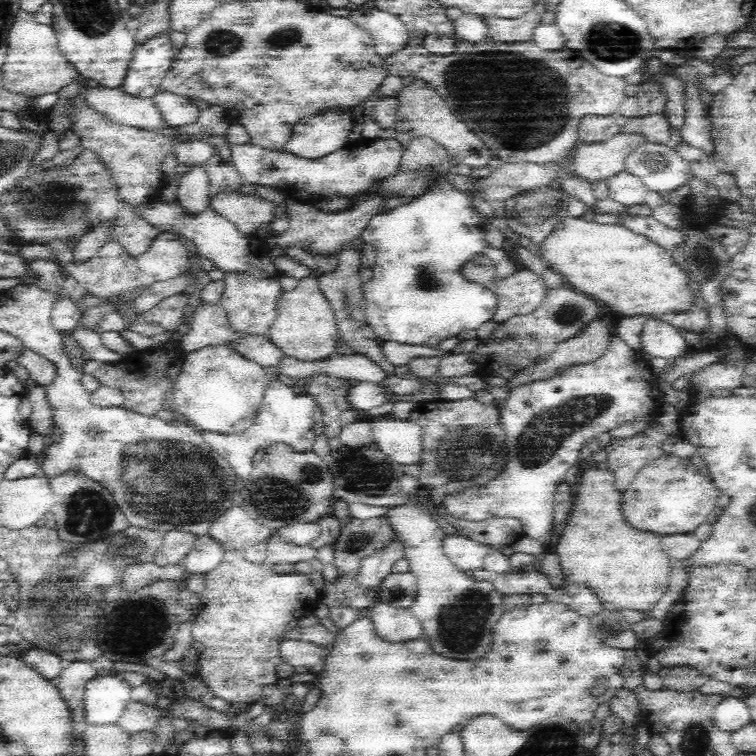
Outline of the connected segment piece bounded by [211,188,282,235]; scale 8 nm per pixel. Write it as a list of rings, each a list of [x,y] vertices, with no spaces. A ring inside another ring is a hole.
[[[227,188],[216,192],[211,202],[216,212],[226,220],[232,221],[232,224],[235,224],[244,235],[254,233],[261,225],[272,222],[277,212],[282,210],[276,202],[255,196],[254,193],[245,194]]]

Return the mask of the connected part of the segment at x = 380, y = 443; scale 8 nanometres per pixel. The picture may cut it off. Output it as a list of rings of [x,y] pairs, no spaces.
[[[378,416],[368,421],[378,450],[398,464],[416,464],[422,450],[422,431],[414,420]]]

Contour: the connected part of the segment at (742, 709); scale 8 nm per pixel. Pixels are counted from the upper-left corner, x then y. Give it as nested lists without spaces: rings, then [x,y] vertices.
[[[726,696],[716,706],[714,713],[716,727],[730,734],[751,724],[750,713],[744,699]]]

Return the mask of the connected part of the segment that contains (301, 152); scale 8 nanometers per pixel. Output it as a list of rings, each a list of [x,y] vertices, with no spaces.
[[[331,112],[306,117],[293,124],[292,134],[281,150],[302,159],[319,159],[349,145],[348,134],[353,126],[350,113]]]

